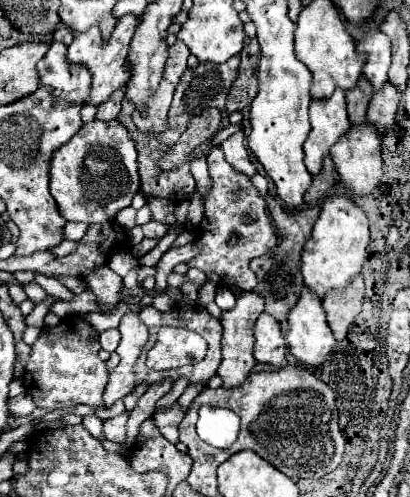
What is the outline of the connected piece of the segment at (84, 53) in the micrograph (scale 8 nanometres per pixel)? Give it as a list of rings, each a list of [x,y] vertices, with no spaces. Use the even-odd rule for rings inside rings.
[[[120,19],[112,31],[112,37],[108,39],[108,43],[104,45],[100,41],[100,31],[98,27],[92,27],[90,31],[76,35],[72,45],[68,47],[68,63],[72,65],[84,65],[88,69],[88,73],[92,75],[92,87],[90,87],[90,95],[88,95],[88,103],[90,105],[100,105],[106,99],[110,99],[110,95],[114,91],[118,91],[122,87],[122,83],[126,83],[126,71],[122,71],[122,63],[126,63],[126,55],[128,55],[128,47],[130,47],[130,39],[136,31],[138,21],[136,19]]]

